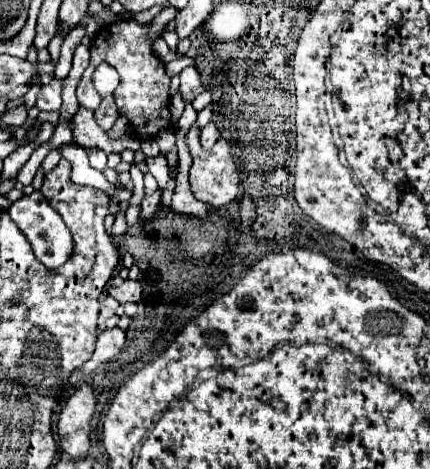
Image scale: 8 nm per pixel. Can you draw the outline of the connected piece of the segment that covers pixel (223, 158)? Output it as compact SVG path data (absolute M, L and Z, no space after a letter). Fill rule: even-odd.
M193 125L189 129L185 139L187 139L187 145L189 145L191 155L193 155L193 167L191 167L189 183L191 183L191 191L193 191L195 199L207 201L213 207L221 207L221 205L231 203L237 197L237 193L239 193L239 173L237 173L237 167L235 167L235 163L231 159L229 143L221 139L209 151L203 151L201 145L199 145L199 127L197 125Z

